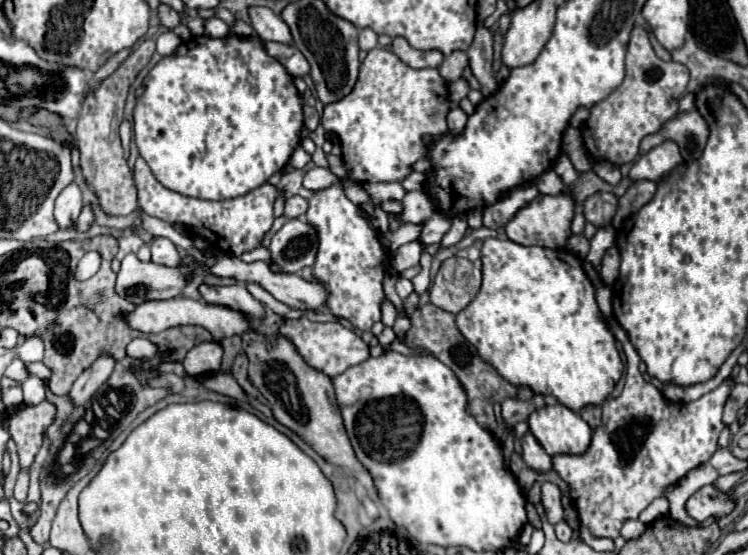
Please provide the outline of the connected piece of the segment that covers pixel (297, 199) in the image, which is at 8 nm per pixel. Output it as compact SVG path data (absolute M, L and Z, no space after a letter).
M291 196L287 202L285 202L285 212L283 216L285 218L299 218L307 212L307 200L303 200L301 196Z

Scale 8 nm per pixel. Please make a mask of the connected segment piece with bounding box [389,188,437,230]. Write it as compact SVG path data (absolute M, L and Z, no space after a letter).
M419 188L417 192L411 190L411 194L407 194L403 198L403 216L401 218L395 218L395 216L389 216L391 218L391 230L397 230L401 224L405 222L425 222L429 220L429 216L433 216L437 210L433 208L433 202L427 200L423 188Z

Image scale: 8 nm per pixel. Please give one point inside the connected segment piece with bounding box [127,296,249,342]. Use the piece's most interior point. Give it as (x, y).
(157, 316)

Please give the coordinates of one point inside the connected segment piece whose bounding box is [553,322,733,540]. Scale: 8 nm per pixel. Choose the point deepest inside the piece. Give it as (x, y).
(645, 443)

